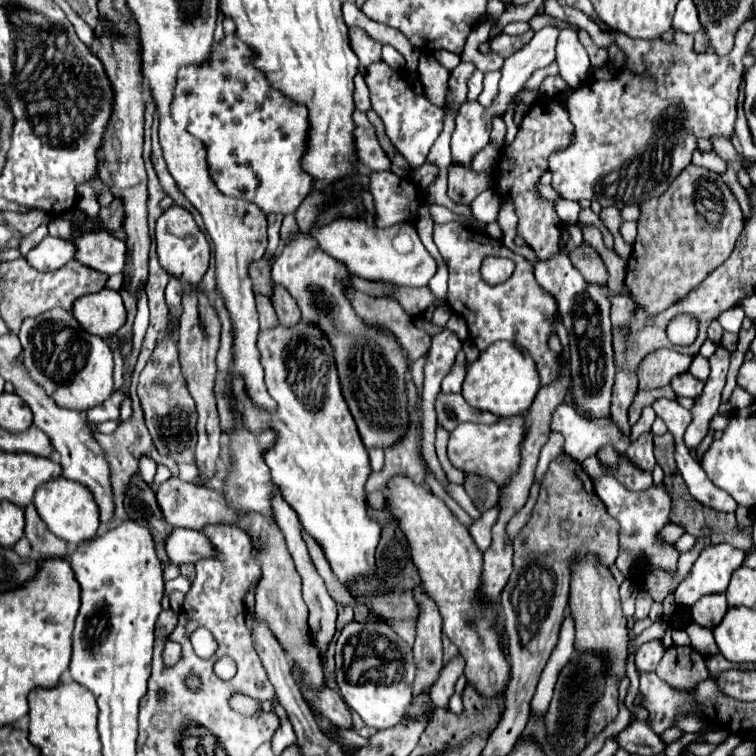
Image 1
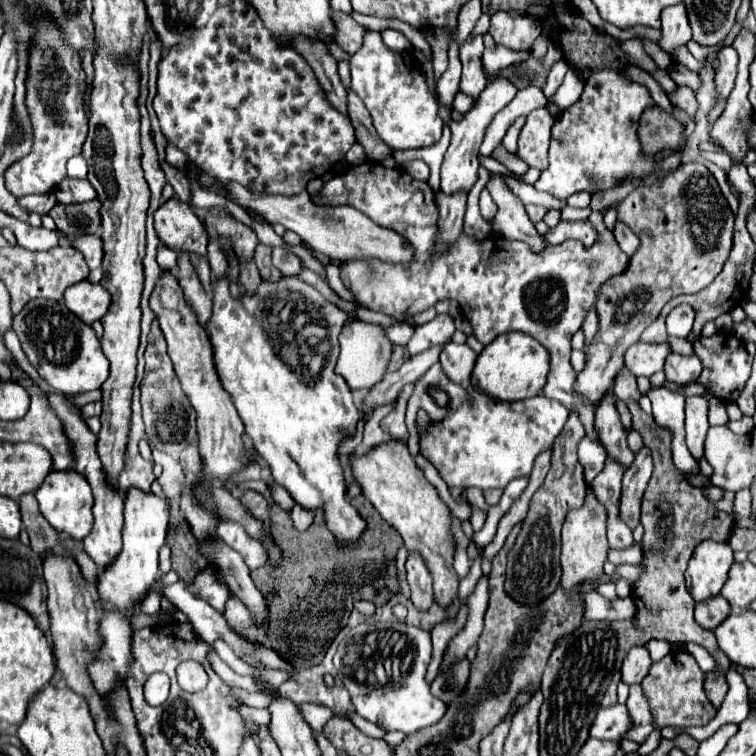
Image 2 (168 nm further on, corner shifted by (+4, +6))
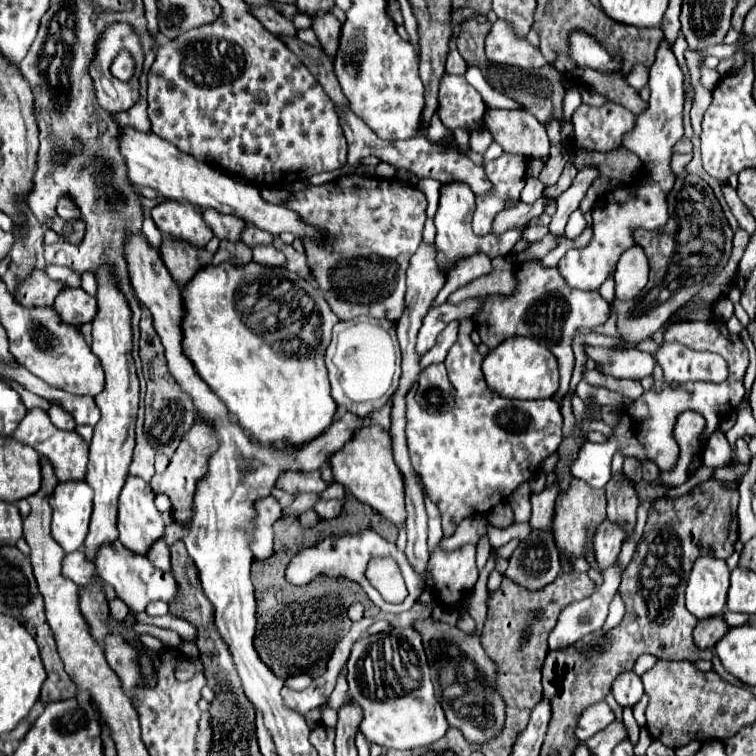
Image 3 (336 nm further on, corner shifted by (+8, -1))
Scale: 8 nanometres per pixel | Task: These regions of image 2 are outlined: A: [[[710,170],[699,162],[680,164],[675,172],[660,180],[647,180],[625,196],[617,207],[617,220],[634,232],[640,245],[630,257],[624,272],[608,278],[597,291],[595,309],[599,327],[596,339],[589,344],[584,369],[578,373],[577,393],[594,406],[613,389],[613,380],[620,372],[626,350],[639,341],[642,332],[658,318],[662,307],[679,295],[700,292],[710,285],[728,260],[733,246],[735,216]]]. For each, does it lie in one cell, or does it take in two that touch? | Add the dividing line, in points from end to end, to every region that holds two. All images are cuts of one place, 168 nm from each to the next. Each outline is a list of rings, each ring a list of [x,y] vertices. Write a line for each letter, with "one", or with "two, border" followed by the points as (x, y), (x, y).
A: one

